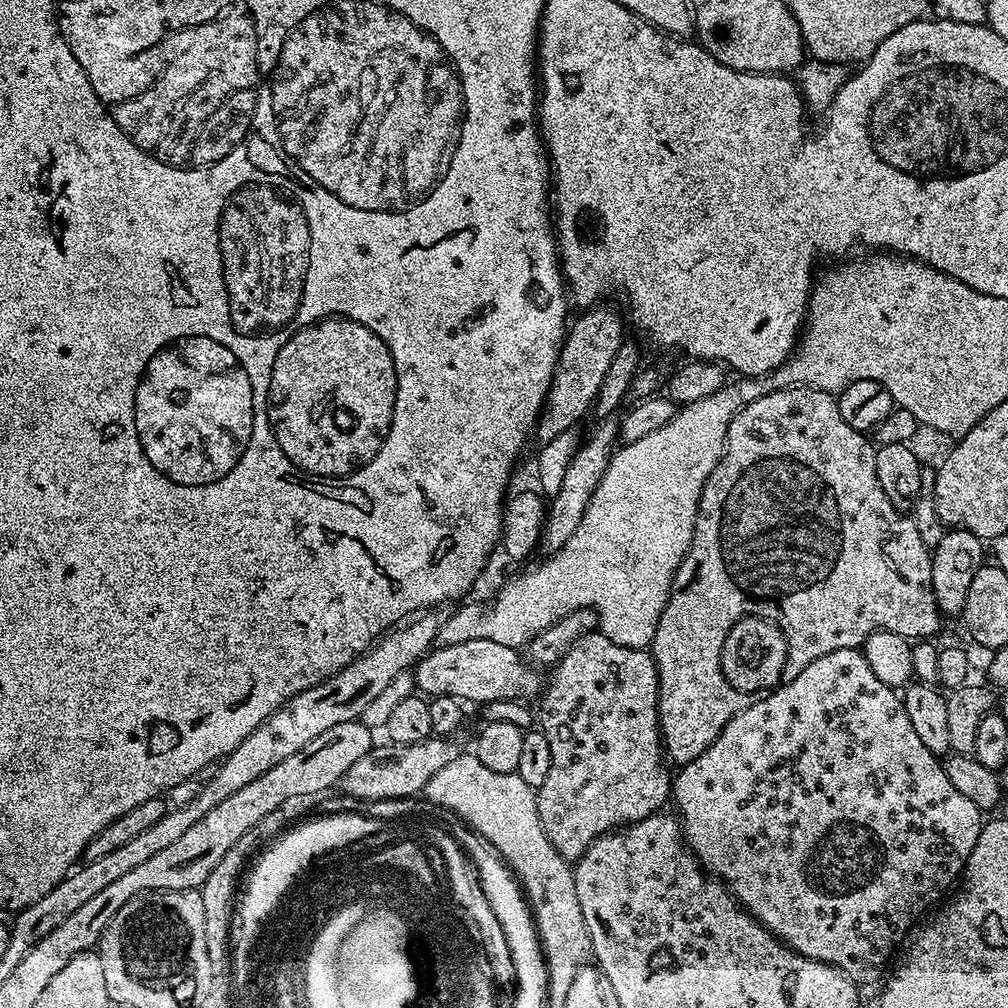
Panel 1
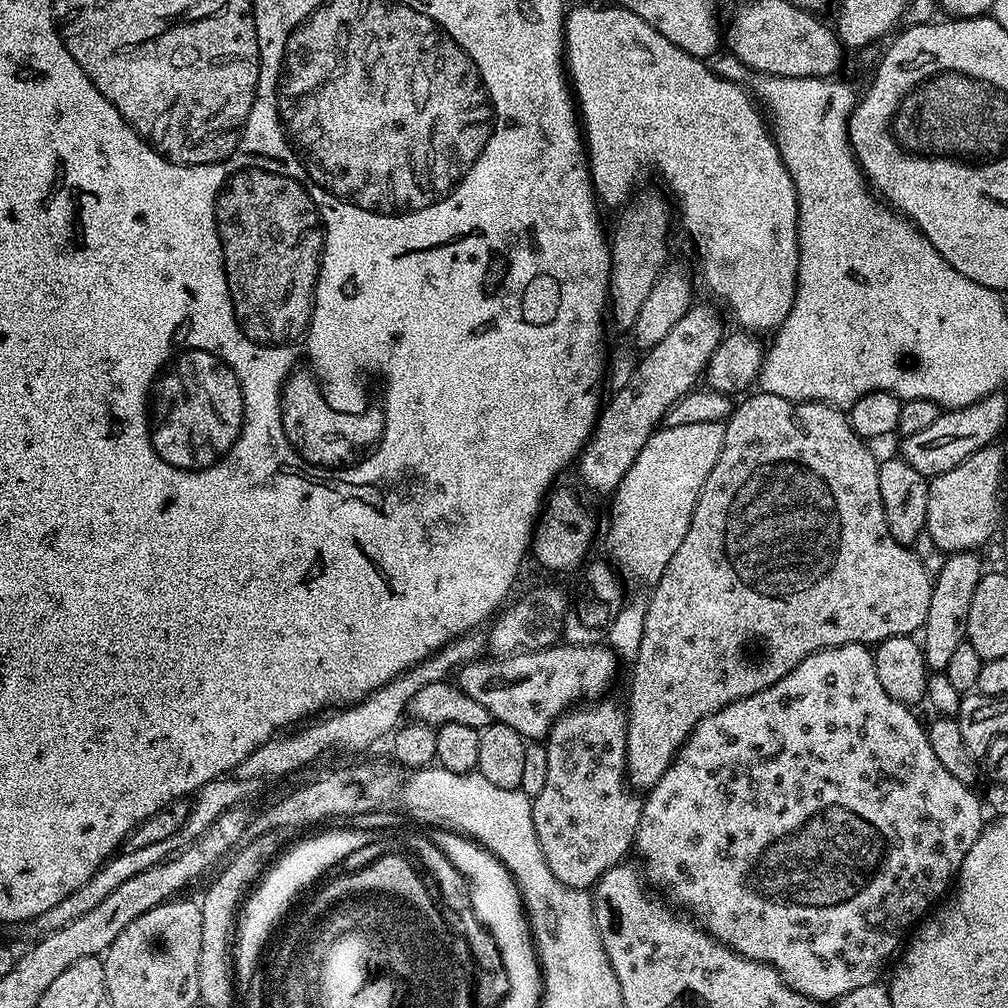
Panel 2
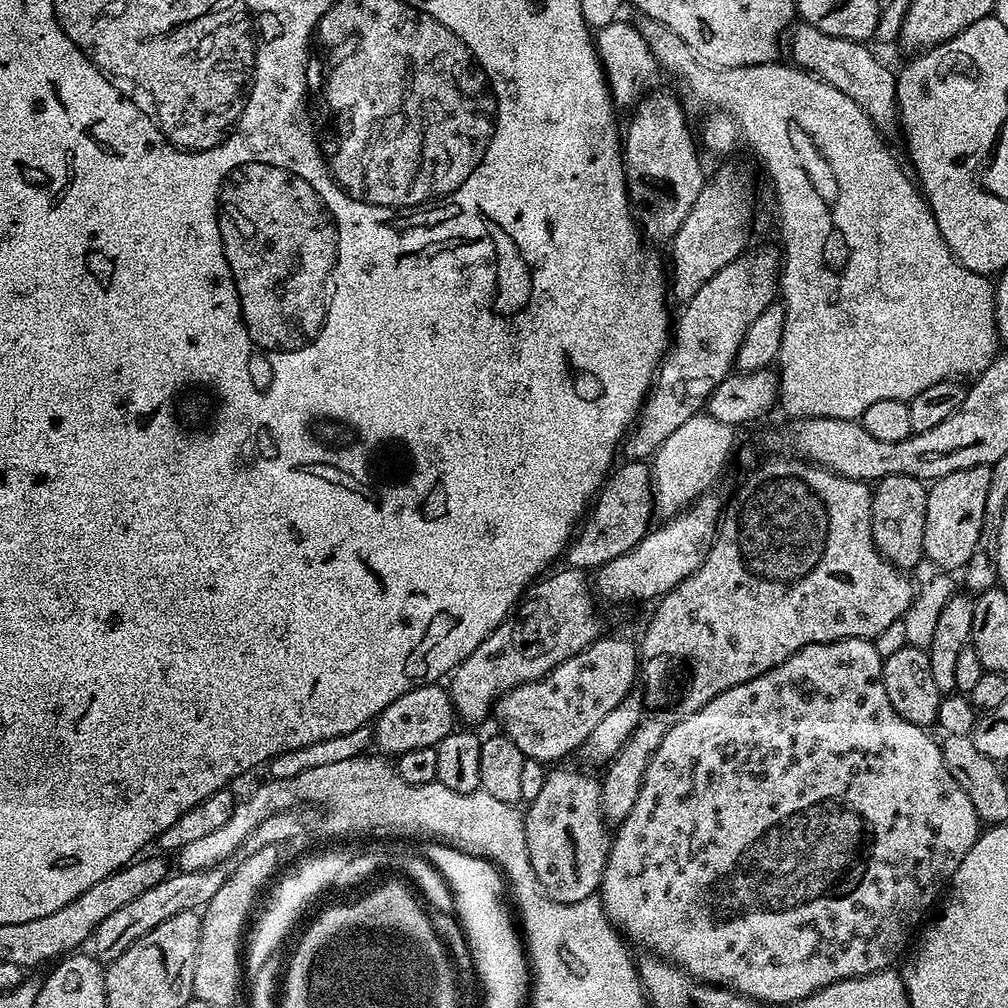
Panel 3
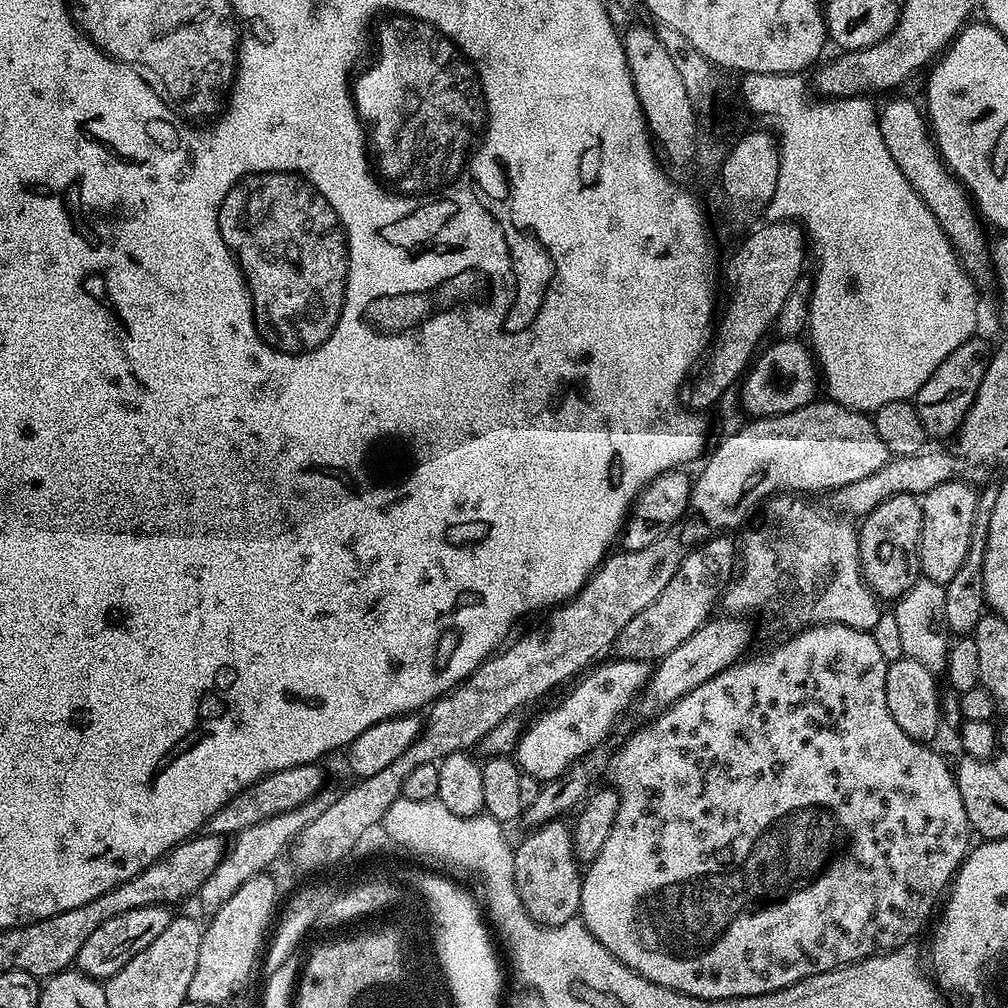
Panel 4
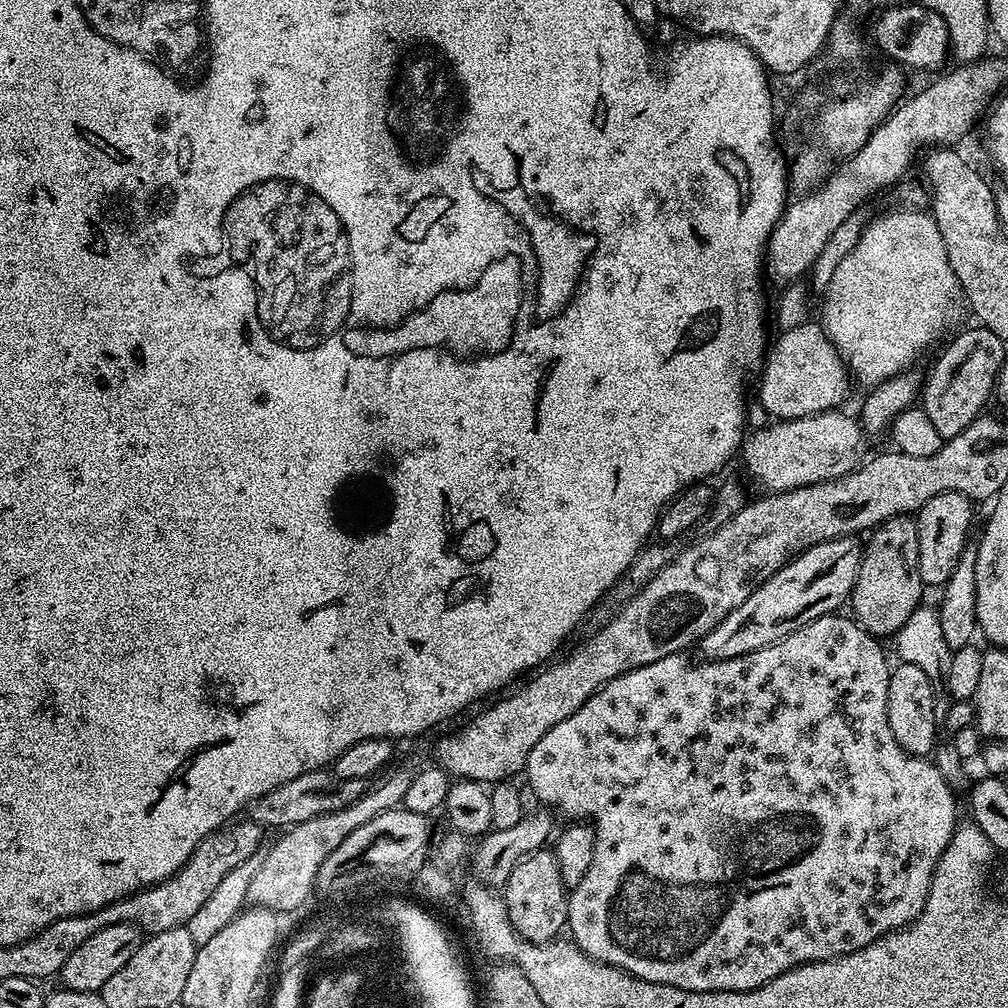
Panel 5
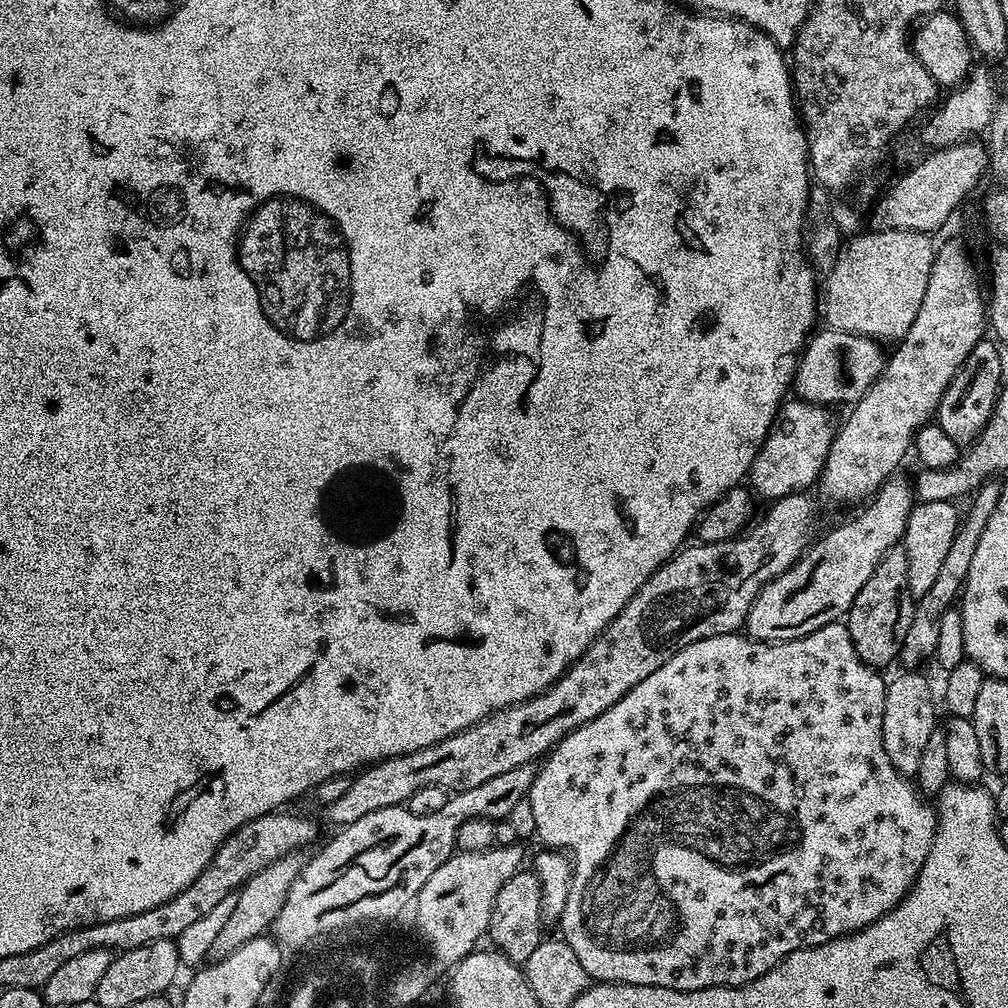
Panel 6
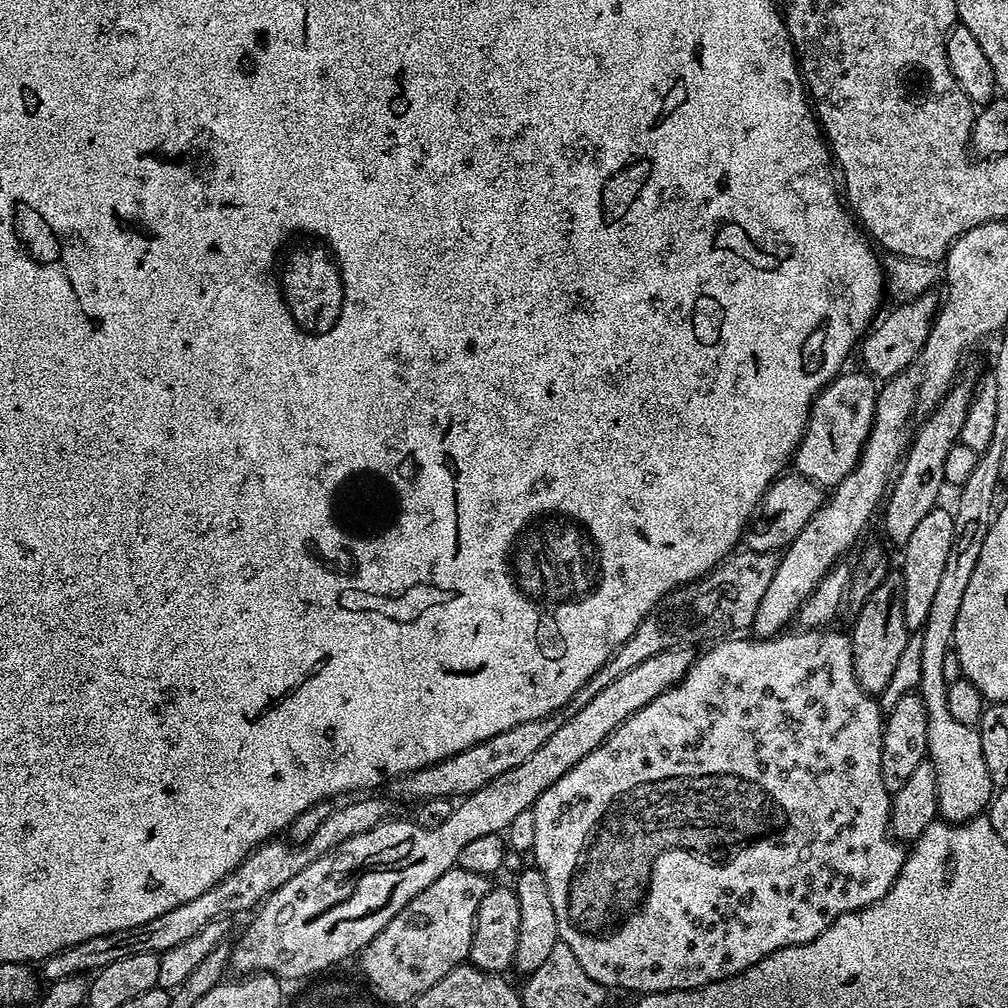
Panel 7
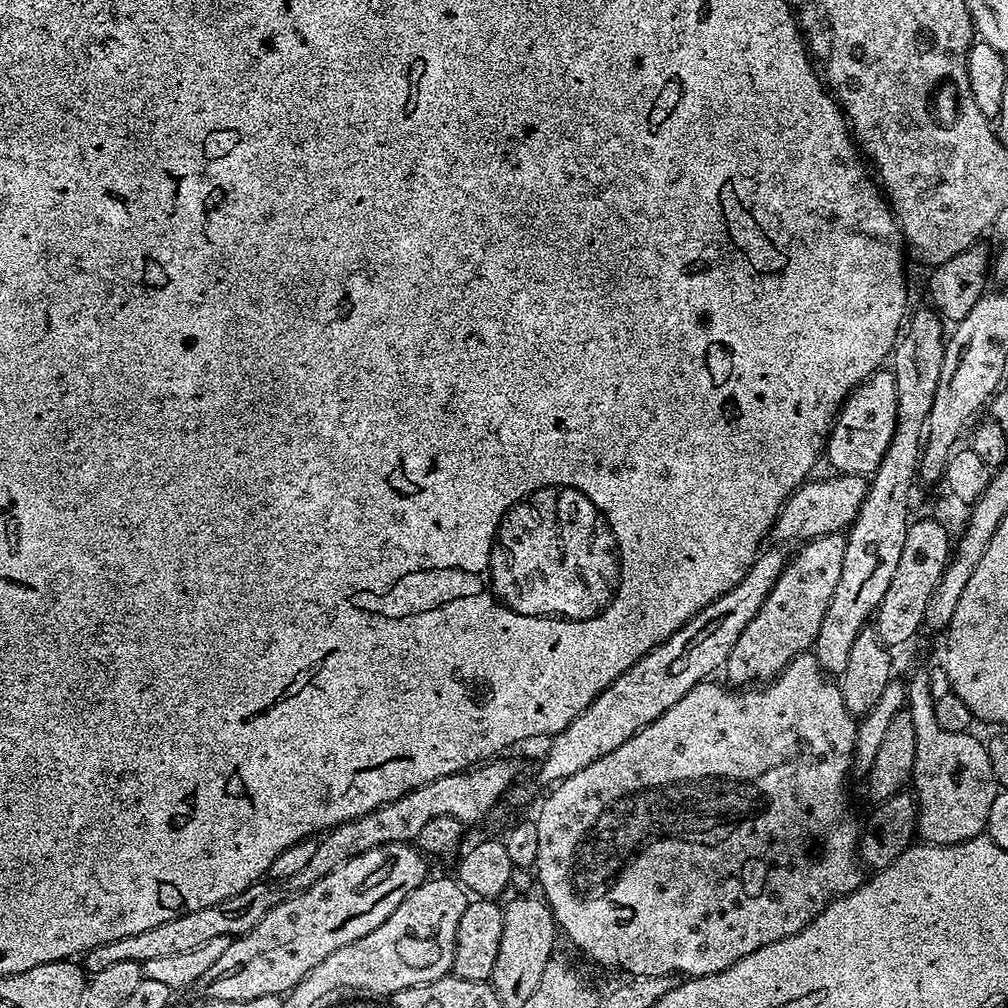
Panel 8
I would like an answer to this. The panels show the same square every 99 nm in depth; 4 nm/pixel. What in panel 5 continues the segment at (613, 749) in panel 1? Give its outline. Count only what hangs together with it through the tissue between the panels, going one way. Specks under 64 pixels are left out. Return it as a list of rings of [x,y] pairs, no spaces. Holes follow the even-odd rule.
[[[541,850],[518,862],[518,866],[514,866],[510,878],[502,886],[502,895],[512,928],[520,939],[532,944],[546,944],[565,931],[570,892],[562,882],[555,851]]]

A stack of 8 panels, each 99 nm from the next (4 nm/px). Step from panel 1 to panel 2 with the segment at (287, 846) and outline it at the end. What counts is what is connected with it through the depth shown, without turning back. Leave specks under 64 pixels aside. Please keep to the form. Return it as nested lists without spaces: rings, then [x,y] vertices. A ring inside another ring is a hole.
[[[371,828],[360,830],[332,830],[306,838],[283,851],[273,861],[267,872],[261,876],[260,883],[245,897],[238,914],[236,935],[234,938],[234,972],[237,979],[245,984],[253,981],[252,976],[258,964],[258,958],[268,940],[275,933],[274,920],[286,916],[296,896],[312,885],[326,870],[364,849],[377,843],[378,834]]]

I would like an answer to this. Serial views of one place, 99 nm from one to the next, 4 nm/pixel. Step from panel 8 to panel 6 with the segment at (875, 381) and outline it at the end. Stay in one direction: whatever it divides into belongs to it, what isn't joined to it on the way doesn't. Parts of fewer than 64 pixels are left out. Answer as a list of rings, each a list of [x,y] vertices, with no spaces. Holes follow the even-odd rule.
[[[799,398],[789,399],[781,405],[771,431],[751,463],[748,475],[749,485],[759,497],[780,499],[795,491],[807,491],[808,487],[813,487],[819,481],[835,436],[836,426],[832,424],[830,412],[831,409],[825,405]]]

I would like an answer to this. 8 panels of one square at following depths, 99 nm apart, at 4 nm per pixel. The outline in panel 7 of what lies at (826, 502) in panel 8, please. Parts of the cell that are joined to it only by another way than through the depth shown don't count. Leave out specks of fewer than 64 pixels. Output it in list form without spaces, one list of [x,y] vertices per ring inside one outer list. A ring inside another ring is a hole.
[[[797,472],[790,474],[790,476],[787,474],[777,476],[762,494],[758,515],[751,521],[746,532],[747,551],[761,554],[779,553],[787,548],[790,542],[794,542],[794,538],[798,536],[806,522],[823,504],[824,492],[818,484]]]

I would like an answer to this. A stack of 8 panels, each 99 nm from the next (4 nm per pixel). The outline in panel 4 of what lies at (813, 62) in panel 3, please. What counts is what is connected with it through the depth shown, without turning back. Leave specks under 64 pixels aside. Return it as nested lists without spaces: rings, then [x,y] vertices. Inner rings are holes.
[[[893,95],[878,108],[878,119],[882,130],[882,142],[886,142],[886,150],[890,150],[890,158],[898,162],[898,170],[906,174],[906,182],[910,182],[913,190],[920,195],[922,202],[934,214],[938,226],[947,234],[953,248],[964,266],[972,272],[980,270],[988,260],[988,242],[984,240],[985,227],[976,205],[964,189],[964,185],[948,171],[928,126],[921,105],[904,96]]]

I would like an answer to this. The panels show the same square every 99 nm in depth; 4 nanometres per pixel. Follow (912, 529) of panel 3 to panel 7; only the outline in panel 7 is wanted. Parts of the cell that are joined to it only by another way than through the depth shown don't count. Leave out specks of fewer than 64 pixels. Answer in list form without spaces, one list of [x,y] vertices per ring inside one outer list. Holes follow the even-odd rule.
[[[892,578],[885,579],[859,605],[856,621],[852,624],[850,639],[852,642],[852,670],[858,686],[869,696],[879,697],[894,673],[894,666],[905,650],[910,630],[904,625],[901,607],[897,604],[898,584]]]

